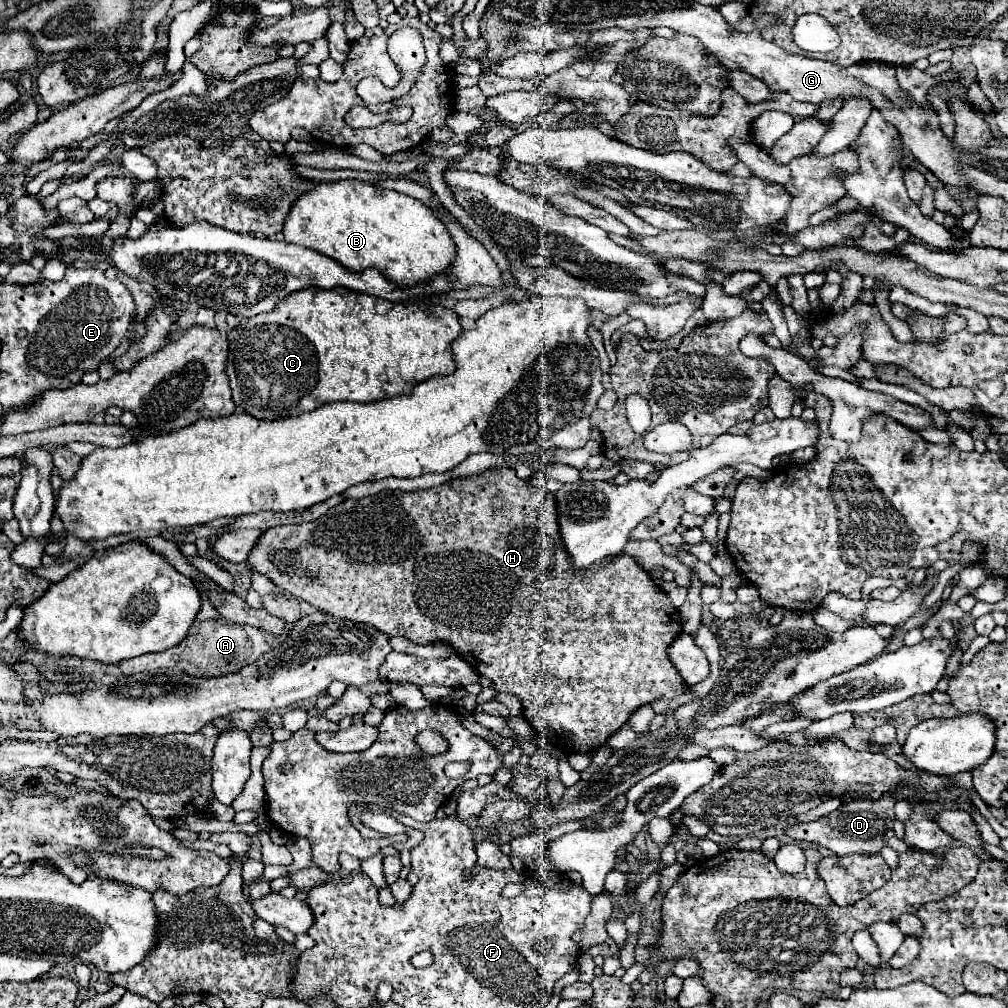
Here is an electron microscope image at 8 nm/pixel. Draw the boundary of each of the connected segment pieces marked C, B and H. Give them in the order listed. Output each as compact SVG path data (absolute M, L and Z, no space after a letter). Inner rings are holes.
M304 288L302 292L292 292L290 296L282 298L274 310L266 314L258 314L254 318L242 320L234 330L228 332L230 338L230 354L228 354L228 366L226 374L230 376L232 386L232 400L238 408L252 414L254 418L262 420L276 420L284 416L296 416L306 410L314 410L326 402L338 402L338 400L350 400L350 402L370 402L370 400L382 400L388 396L398 396L410 392L418 382L430 378L430 376L446 376L454 372L456 364L450 352L450 342L456 340L462 334L462 326L458 320L458 314L446 306L440 304L428 304L428 302L412 302L412 304L400 304L400 302L388 302L378 296L366 296L360 292L350 292L348 288Z
M360 180L324 182L306 192L306 196L300 196L290 210L290 216L286 216L282 236L290 244L304 246L334 258L354 272L378 268L388 280L394 280L402 286L416 286L438 272L446 272L454 262L454 242L434 212L430 212L420 200Z
M510 468L486 470L478 476L484 476L484 482L476 484L470 478L466 478L466 480L458 478L450 484L442 484L442 486L436 486L430 490L416 490L416 492L384 490L384 492L378 492L374 496L366 496L360 500L344 500L342 504L330 508L324 516L320 516L314 522L268 528L260 536L254 550L250 552L248 562L252 564L252 568L256 572L270 578L286 594L310 602L314 608L318 608L324 614L354 620L360 624L368 624L372 628L380 628L380 632L384 632L388 636L402 636L402 638L406 638L414 644L420 644L420 646L434 644L434 642L448 644L476 672L490 678L498 692L516 694L522 700L524 716L530 722L530 726L534 728L534 732L538 732L546 744L560 748L564 754L596 750L622 724L628 722L628 718L634 714L636 708L640 708L652 700L658 700L658 698L676 698L682 692L686 692L684 680L680 678L680 674L676 672L676 668L672 666L672 662L668 660L668 654L666 654L668 646L678 636L682 626L678 622L676 608L670 604L668 594L650 578L650 574L646 570L642 570L642 566L626 552L608 556L606 560L598 560L598 564L590 564L590 568L584 568L582 572L574 572L574 568L570 568L570 556L566 556L566 548L562 548L562 536L558 534L558 512L556 512L554 494L544 492L538 486L532 486L528 480L518 478L516 472ZM382 528L388 528L388 532L392 532L390 544L386 544L388 550L384 550L384 552L380 550L382 544L378 540Z

